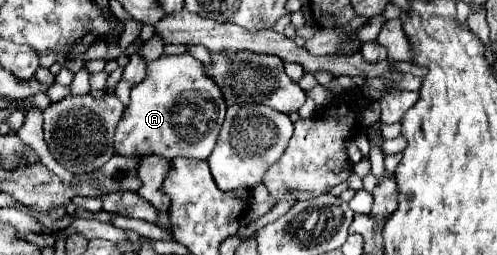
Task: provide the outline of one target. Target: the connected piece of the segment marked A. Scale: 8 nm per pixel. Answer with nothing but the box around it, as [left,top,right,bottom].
[115,55,225,161]

